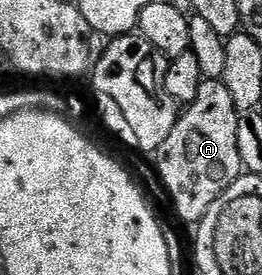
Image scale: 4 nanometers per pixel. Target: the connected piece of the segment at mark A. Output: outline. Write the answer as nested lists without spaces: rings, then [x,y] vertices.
[[[203,80],[196,100],[192,100],[179,113],[178,122],[172,128],[172,136],[156,152],[158,174],[174,201],[174,210],[182,222],[197,224],[220,200],[220,196],[244,173],[240,144],[236,140],[239,110],[232,104],[232,92],[228,92],[221,80]]]

